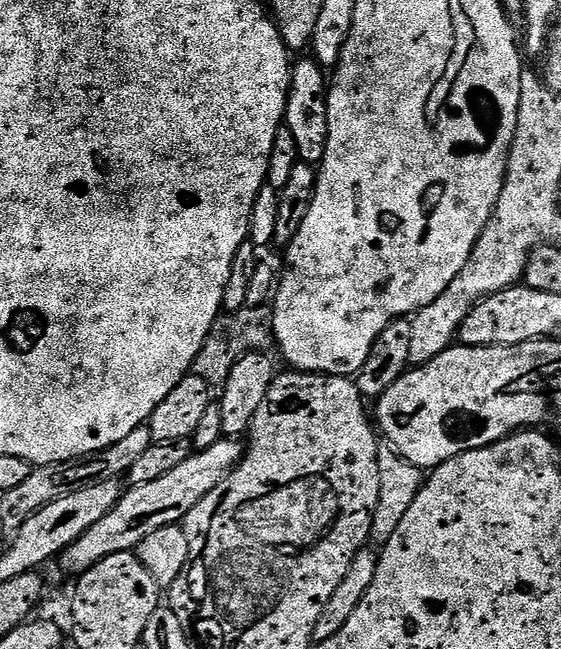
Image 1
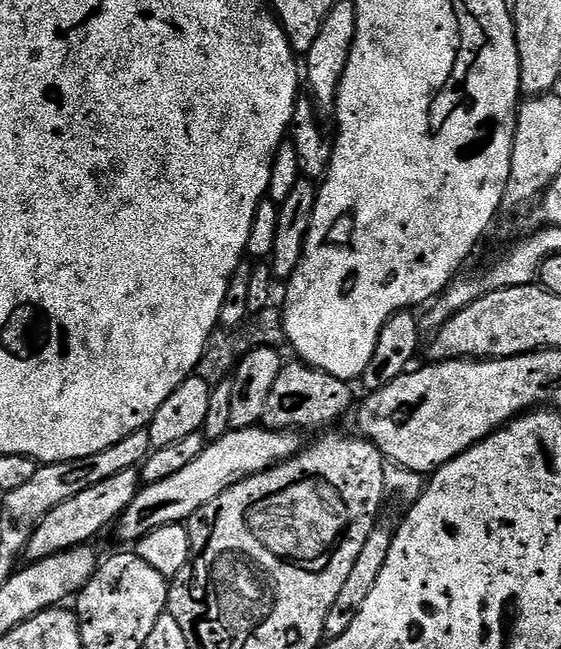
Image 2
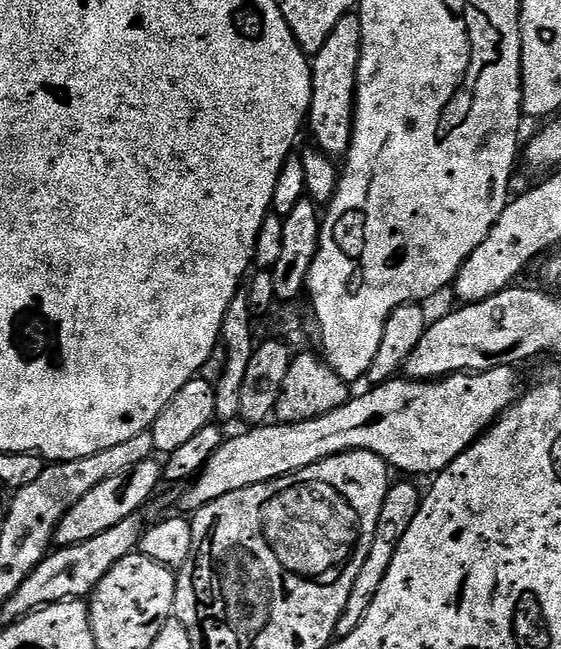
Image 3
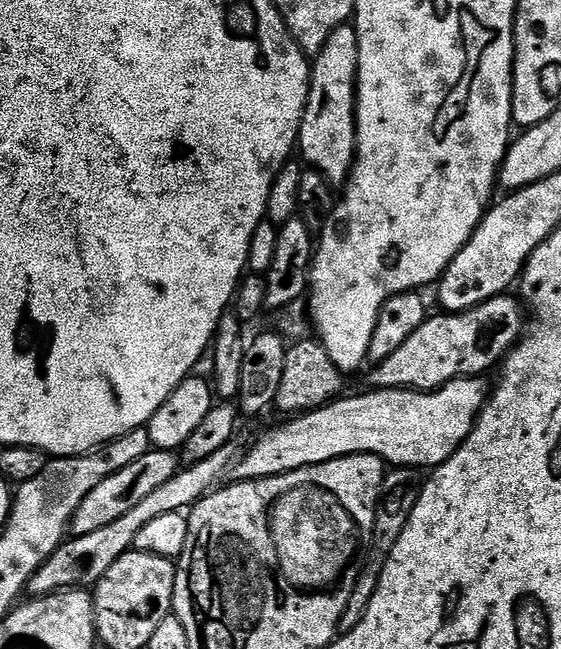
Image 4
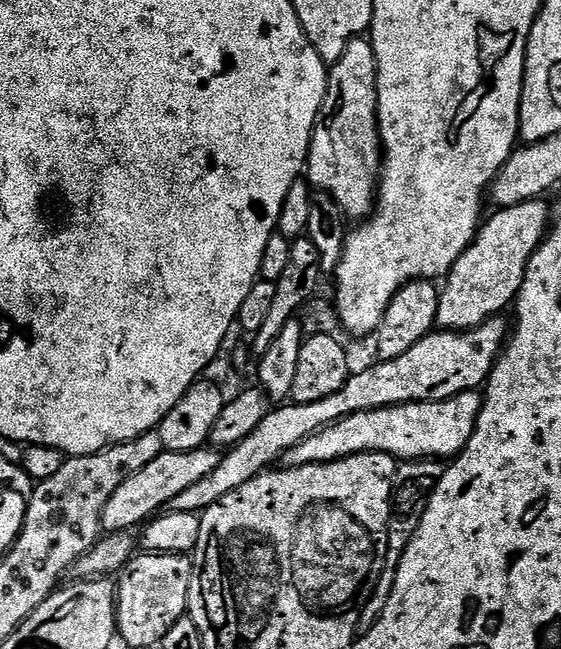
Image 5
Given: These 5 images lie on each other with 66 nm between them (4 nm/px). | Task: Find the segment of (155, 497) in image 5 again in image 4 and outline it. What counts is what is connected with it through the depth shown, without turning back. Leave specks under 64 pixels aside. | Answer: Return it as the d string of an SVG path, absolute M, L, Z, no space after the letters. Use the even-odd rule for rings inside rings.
M168 450L151 451L146 453L145 456L143 453L143 455L133 460L131 464L128 464L118 474L114 474L110 478L103 480L85 498L83 506L76 511L76 519L74 521L76 536L85 536L94 530L110 526L112 522L118 522L120 518L126 514L130 514L130 510L134 510L146 498L150 498L150 494L154 494L154 490L166 486L175 478L178 471L176 460L172 457L175 455Z

